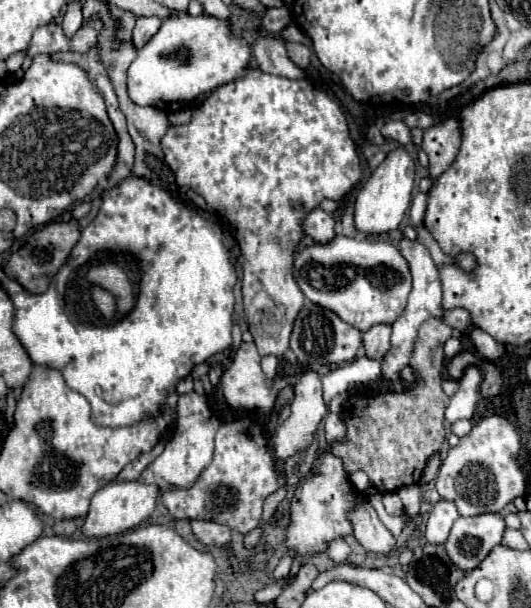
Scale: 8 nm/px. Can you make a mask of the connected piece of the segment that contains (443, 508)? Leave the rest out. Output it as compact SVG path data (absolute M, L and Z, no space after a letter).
M439 501L425 523L425 539L429 543L445 543L447 535L453 527L453 521L459 517L455 503L447 503L447 501Z

